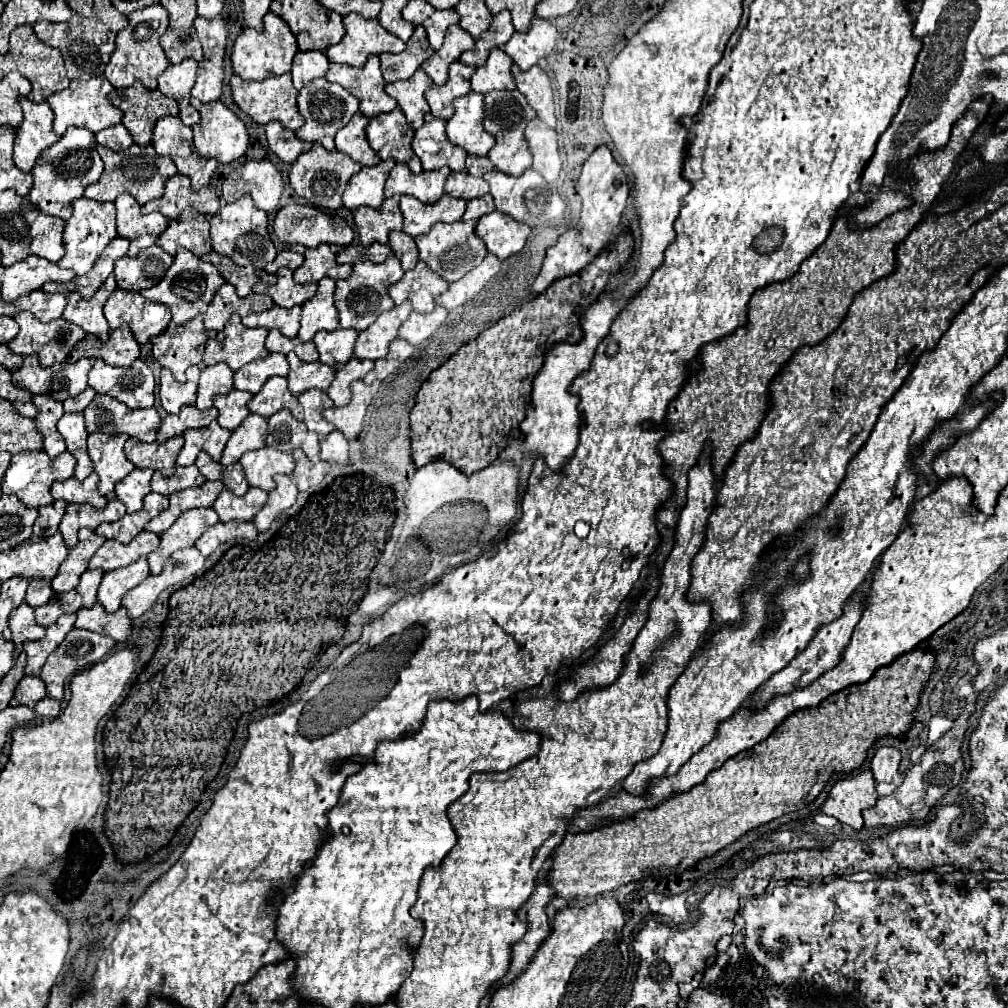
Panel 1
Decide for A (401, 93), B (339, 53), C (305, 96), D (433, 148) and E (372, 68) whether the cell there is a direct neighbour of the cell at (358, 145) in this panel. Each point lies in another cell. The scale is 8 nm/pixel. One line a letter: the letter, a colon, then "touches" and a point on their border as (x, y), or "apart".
A: apart
B: apart
C: touches (341, 128)
D: apart
E: touches (363, 113)

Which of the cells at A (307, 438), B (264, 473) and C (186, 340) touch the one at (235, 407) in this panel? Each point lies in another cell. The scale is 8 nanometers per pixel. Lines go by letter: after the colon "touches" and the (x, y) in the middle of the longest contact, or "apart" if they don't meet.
A: apart
B: apart
C: apart

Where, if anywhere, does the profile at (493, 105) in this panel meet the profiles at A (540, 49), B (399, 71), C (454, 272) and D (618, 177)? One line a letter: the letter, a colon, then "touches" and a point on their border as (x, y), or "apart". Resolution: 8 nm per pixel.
A: apart
B: apart
C: apart
D: apart

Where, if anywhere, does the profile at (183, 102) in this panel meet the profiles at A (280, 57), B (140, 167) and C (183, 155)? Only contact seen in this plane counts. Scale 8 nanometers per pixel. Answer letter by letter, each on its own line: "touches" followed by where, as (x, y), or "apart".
A: apart
B: apart
C: touches (181, 120)

